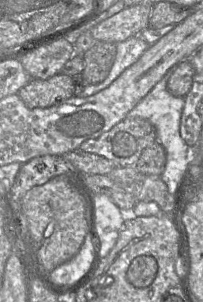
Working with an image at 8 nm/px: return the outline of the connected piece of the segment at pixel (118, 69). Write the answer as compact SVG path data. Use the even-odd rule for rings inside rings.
M140 35L115 44L116 57L108 76L101 83L86 85L81 92L81 97L92 96L107 88L124 70L135 63L149 46Z

